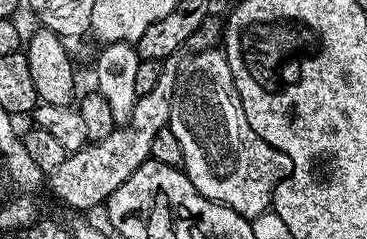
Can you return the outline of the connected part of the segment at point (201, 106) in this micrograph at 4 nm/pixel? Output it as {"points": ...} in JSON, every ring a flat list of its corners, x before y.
{"points":[[223,49,198,50,191,57,185,66,183,63,179,67,176,75,176,91,167,124,167,129,174,132,178,145,182,148,182,169,194,184,194,188,198,188,202,196,217,202,219,206,228,206,249,220,260,214,267,214,276,185,292,173,293,164,290,156,263,142,258,132,250,128,250,120,246,120,246,112,242,108,242,100,234,84,234,72,230,72,230,64]]}

